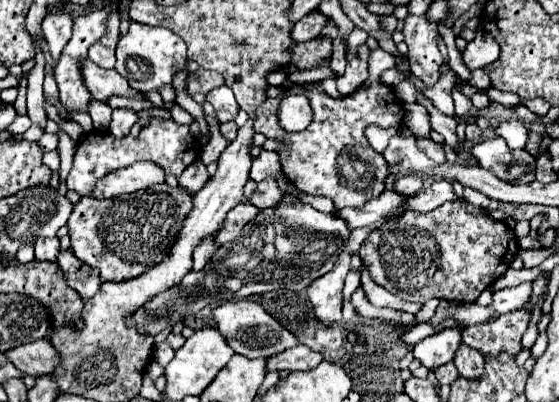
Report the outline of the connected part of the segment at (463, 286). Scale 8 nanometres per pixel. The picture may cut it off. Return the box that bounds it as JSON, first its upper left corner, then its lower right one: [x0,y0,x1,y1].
[359,200,517,302]

